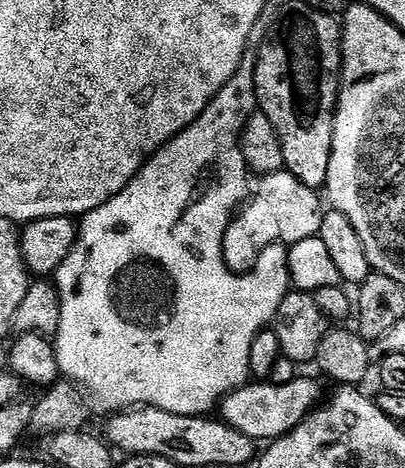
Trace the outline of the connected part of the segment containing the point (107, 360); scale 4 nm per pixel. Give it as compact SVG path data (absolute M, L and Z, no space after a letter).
M247 56L242 60L242 67L234 73L232 80L220 88L217 96L210 101L210 106L197 120L187 128L181 130L175 138L171 138L166 145L147 160L142 170L117 194L112 196L100 208L88 212L81 219L78 230L78 240L72 252L68 254L68 260L60 264L56 275L58 295L62 297L60 308L60 324L57 334L53 335L52 341L59 371L69 381L85 388L91 395L95 394L106 406L111 406L111 411L121 412L139 406L155 406L164 412L176 412L180 416L206 416L210 410L219 405L222 399L239 386L247 385L251 381L250 353L252 352L252 340L262 330L267 329L278 317L280 304L285 300L291 289L290 280L290 251L287 247L279 244L264 248L258 256L258 262L249 272L235 272L226 265L224 258L224 236L226 229L232 221L232 212L247 201L252 190L252 175L246 168L246 161L242 155L242 133L248 124L248 120L254 113L258 104L256 88L254 87L254 73L256 62L253 57Z

